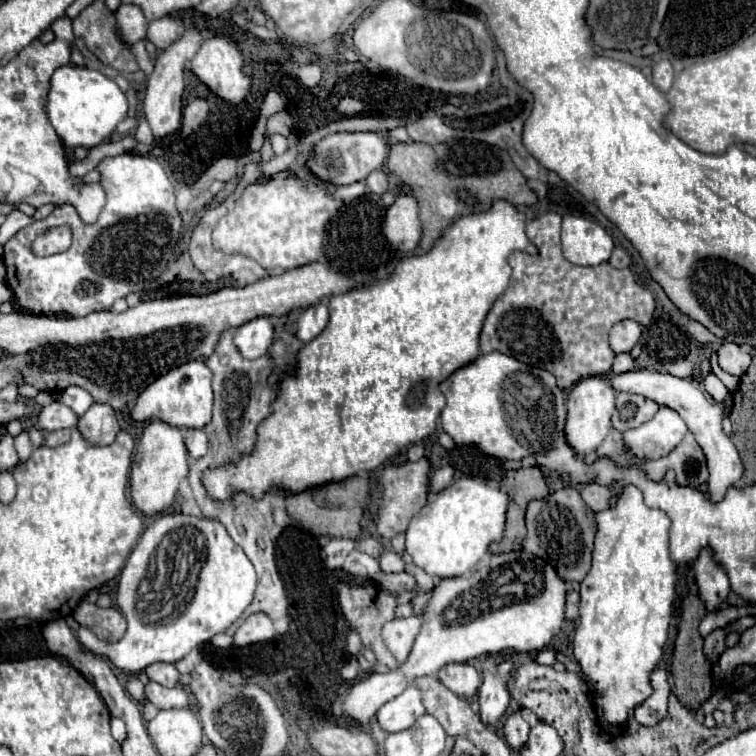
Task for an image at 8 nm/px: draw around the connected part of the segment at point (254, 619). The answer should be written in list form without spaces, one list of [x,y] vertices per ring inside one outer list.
[[[253,613],[235,631],[233,645],[243,647],[243,645],[259,643],[259,641],[269,641],[273,637],[275,637],[275,631],[273,631],[273,621],[269,619],[269,615],[267,613]]]

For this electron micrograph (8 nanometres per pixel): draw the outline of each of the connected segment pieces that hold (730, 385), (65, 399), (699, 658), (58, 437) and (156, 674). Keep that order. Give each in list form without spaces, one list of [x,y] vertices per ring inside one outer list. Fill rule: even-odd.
[[[713,351],[713,355],[711,355],[711,369],[713,369],[713,373],[725,383],[725,387],[727,387],[731,393],[735,393],[735,389],[739,387],[739,377],[725,373],[725,371],[717,365],[717,353],[715,353],[715,351]]]
[[[67,387],[65,391],[61,391],[57,395],[57,399],[61,403],[65,403],[77,417],[81,417],[93,403],[91,395],[85,391],[85,389],[79,389],[79,387]]]
[[[687,595],[685,601],[683,601],[683,613],[681,613],[679,633],[677,633],[677,641],[675,641],[671,675],[675,679],[675,695],[679,697],[683,707],[687,707],[689,711],[699,709],[705,703],[705,699],[711,695],[711,689],[713,689],[713,679],[711,679],[713,663],[705,657],[705,653],[703,653],[703,637],[697,631],[699,621],[705,615],[707,615],[707,607],[701,601],[701,597],[699,595]]]
[[[59,429],[59,431],[51,431],[45,435],[45,445],[57,447],[57,445],[65,445],[69,439],[71,439],[71,429]]]
[[[153,663],[145,669],[151,681],[163,685],[163,687],[175,687],[179,681],[179,671],[171,663]]]

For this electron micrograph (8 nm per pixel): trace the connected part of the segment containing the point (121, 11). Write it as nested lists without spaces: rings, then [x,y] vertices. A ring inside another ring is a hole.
[[[121,5],[115,11],[117,27],[121,33],[121,39],[129,45],[145,39],[147,35],[147,19],[143,17],[143,11],[137,5]]]

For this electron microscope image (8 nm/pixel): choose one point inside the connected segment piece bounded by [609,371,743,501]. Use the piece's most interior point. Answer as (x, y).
(703, 419)

